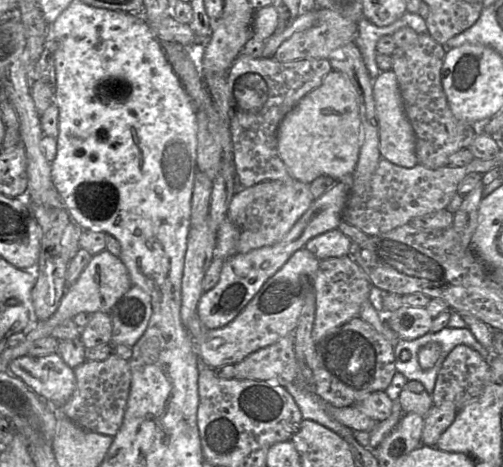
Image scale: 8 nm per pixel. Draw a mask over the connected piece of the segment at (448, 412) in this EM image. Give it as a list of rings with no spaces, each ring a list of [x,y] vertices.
[[[452,402],[432,406],[424,416],[422,445],[435,447],[441,435],[453,423],[458,409]]]

